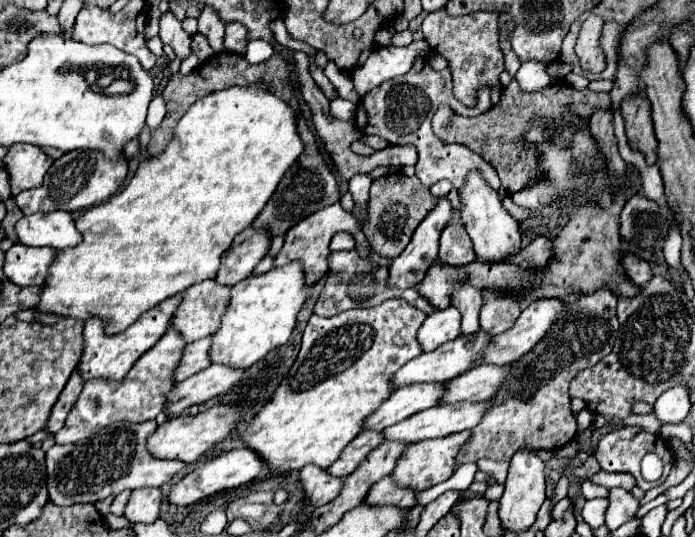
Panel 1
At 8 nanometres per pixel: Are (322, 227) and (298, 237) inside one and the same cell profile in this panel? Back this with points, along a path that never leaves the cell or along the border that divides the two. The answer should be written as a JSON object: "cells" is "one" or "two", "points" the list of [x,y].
{"cells":"one","points":[[309,234]]}

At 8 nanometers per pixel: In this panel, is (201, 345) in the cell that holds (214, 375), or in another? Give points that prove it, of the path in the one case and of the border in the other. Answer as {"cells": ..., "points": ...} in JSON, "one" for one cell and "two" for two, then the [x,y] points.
{"cells":"two","points":[[176,383],[183,382],[183,380],[202,372],[212,363]]}

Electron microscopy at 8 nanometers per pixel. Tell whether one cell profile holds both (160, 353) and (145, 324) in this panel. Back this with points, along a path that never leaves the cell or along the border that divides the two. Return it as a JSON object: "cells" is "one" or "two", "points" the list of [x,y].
{"cells":"two","points":[[85,381],[94,379],[122,380],[135,365],[135,362],[149,348],[152,348],[170,327]]}

